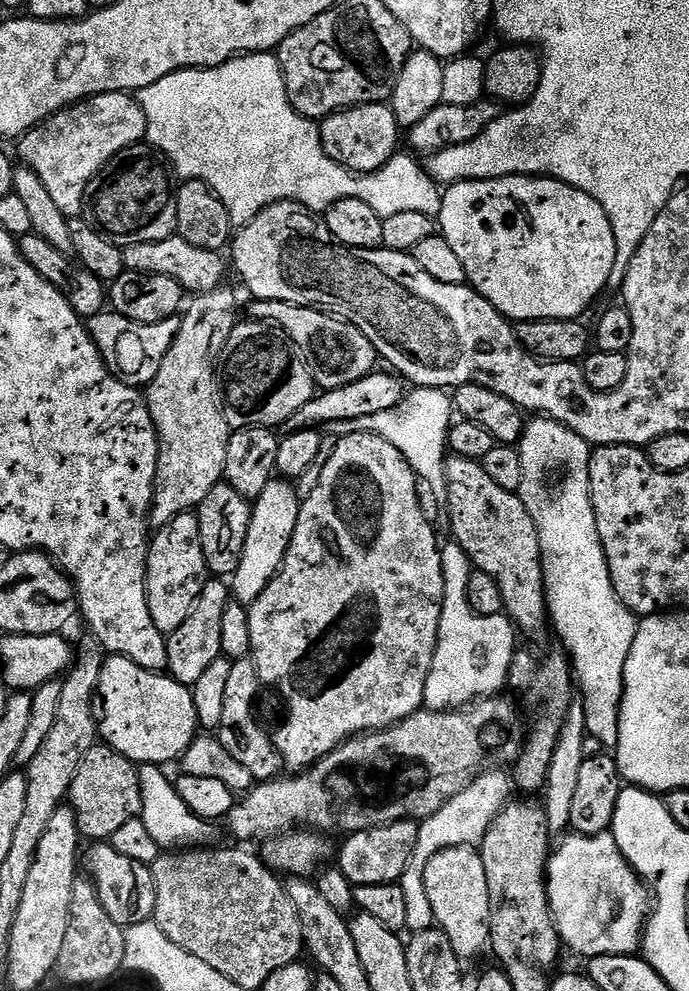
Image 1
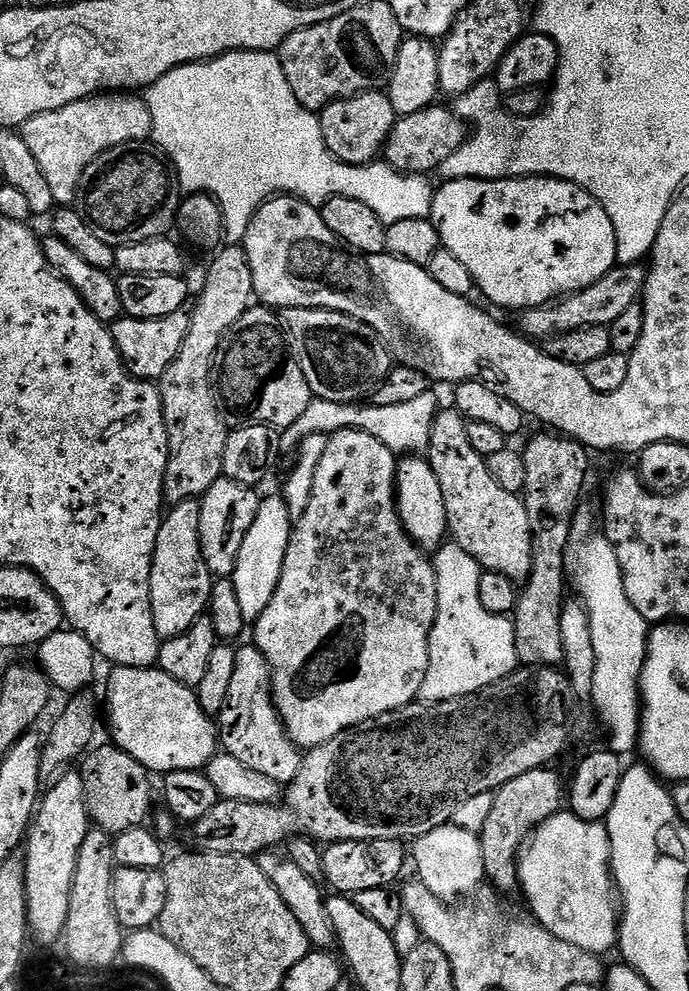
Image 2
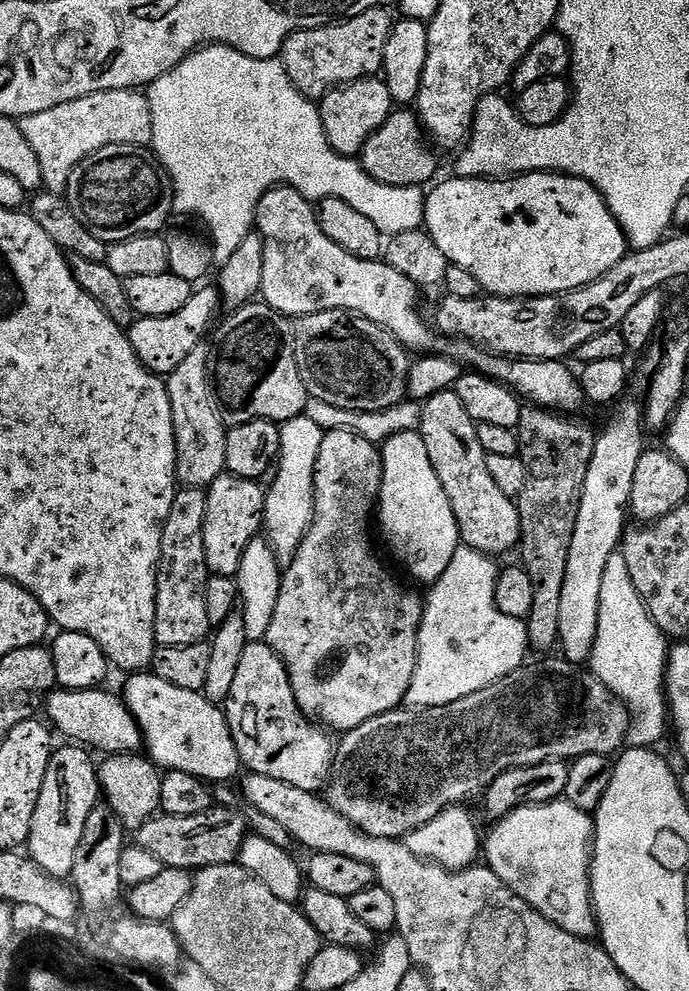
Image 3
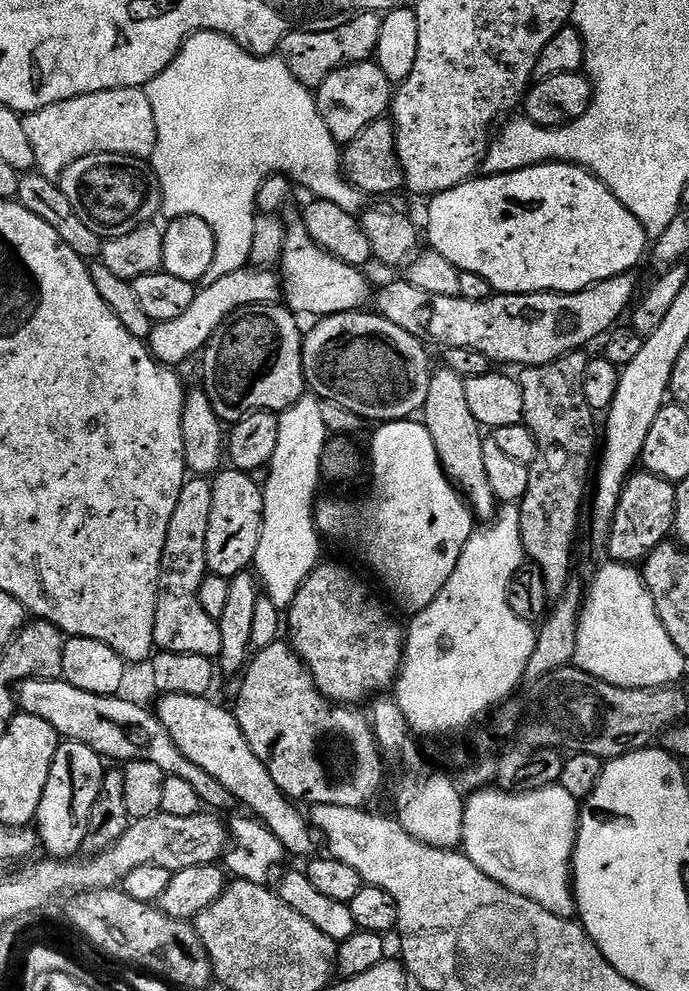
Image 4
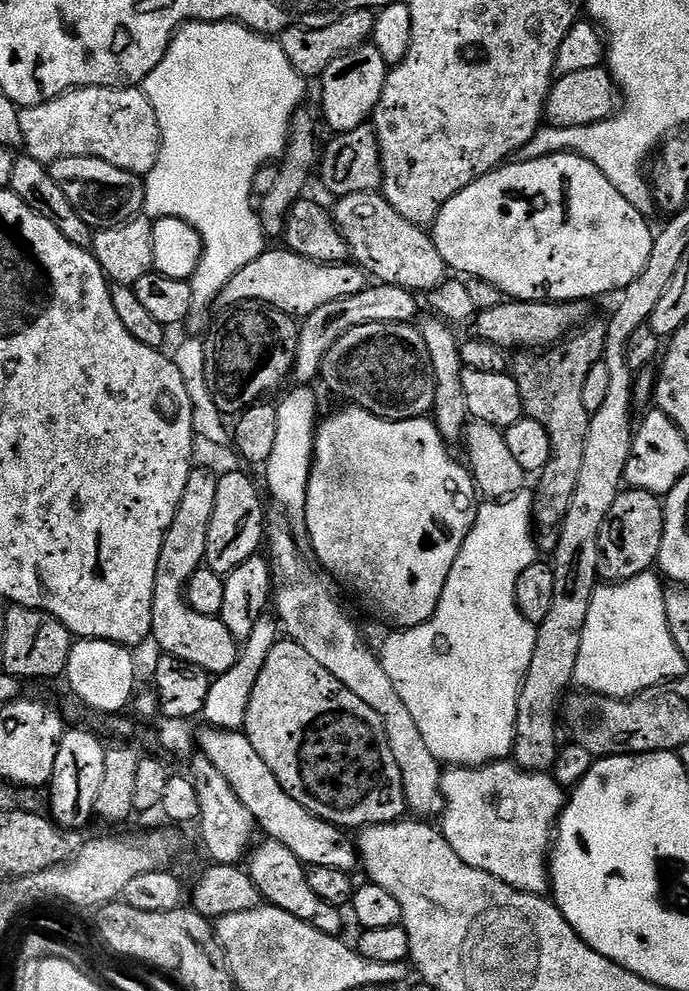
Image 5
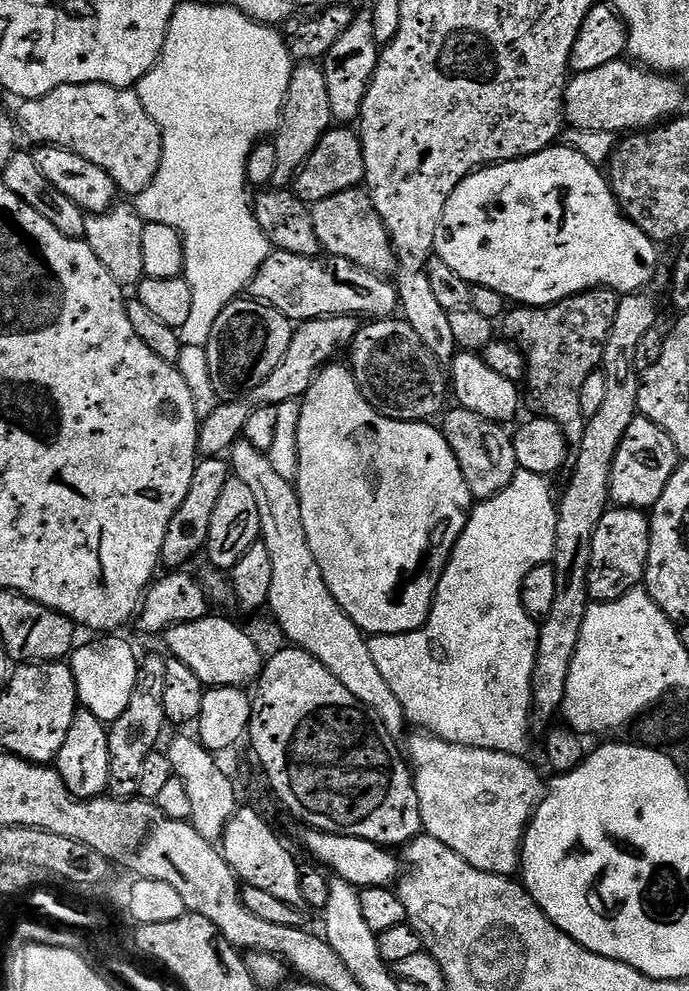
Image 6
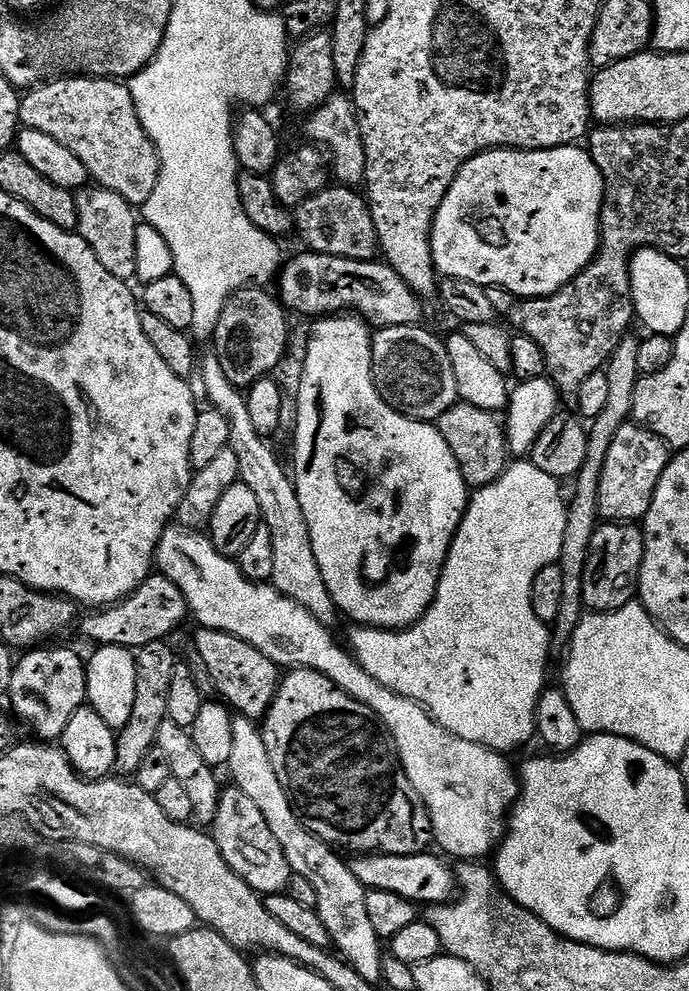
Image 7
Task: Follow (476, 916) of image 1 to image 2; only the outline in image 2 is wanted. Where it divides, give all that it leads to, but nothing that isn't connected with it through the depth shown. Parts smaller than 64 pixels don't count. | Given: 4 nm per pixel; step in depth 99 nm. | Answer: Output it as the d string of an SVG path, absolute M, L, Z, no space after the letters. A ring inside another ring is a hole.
M455 822L443 824L427 832L425 836L415 837L416 849L411 849L410 856L416 859L416 872L419 883L425 884L428 889L445 902L456 902L467 897L473 890L485 883L484 863L482 862L482 846L479 835L465 828L460 828Z

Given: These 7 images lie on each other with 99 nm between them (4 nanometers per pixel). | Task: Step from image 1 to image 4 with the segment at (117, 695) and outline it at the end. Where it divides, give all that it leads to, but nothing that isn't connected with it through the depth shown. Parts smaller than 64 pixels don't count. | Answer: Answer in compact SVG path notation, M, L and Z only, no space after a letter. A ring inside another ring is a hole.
M170 694L161 695L159 699L160 705L155 705L154 711L162 726L166 726L174 746L178 746L178 750L182 750L182 754L186 754L194 766L202 766L206 774L218 778L218 782L222 782L222 786L234 794L237 805L244 807L245 804L249 808L247 811L282 842L285 853L311 857L317 837L309 817L305 813L303 816L296 809L299 807L281 792L274 778L270 778L270 770L266 770L258 754L250 750L250 742L246 742L246 734L242 734L235 715L229 709L227 712L222 705L215 704L212 698Z

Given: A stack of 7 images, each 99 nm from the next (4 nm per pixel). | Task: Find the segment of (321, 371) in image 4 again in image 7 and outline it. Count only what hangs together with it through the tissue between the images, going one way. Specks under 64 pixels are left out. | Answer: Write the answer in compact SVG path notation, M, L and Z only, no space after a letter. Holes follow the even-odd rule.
M407 324L375 329L372 332L372 377L381 398L411 420L439 421L450 406L458 403L458 382L454 382L446 343L427 332L424 326Z

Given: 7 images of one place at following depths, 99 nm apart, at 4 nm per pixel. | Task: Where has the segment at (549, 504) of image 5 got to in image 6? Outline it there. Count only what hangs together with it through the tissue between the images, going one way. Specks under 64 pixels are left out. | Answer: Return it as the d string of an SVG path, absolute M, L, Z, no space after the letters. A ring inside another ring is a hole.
M592 288L588 292L579 292L576 296L559 300L556 304L548 304L544 308L512 306L502 317L503 339L517 344L526 358L527 411L529 408L532 411L529 413L558 422L558 426L562 426L562 434L566 434L566 442L569 446L579 446L582 442L586 423L586 418L582 414L582 386L586 383L586 378L590 378L590 374L597 372L604 363L606 338L610 338L610 329L614 327L614 317L618 314L619 301L620 296L610 288Z

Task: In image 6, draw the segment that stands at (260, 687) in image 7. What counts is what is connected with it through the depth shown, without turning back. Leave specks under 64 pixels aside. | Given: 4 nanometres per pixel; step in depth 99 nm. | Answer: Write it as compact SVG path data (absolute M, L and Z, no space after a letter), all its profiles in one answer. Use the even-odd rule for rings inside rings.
M209 614L198 622L175 624L174 627L163 633L162 640L168 643L168 648L172 651L169 652L171 659L186 662L186 666L190 666L190 670L194 670L194 674L198 674L198 678L204 685L213 688L244 688L255 685L259 681L266 663L265 653L260 653L260 648L252 641L250 633L243 632L234 621L227 620L224 616L216 616L216 614Z

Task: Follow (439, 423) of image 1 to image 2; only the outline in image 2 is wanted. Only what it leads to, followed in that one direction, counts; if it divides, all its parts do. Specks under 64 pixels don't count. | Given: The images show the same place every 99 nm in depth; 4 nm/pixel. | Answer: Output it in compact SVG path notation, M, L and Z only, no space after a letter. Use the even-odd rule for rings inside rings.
M427 391L418 394L418 398L413 398L410 402L400 403L399 406L378 406L373 403L369 408L360 408L364 406L361 406L359 403L339 404L338 402L317 400L314 398L310 402L310 406L306 406L305 412L290 427L283 429L280 436L281 449L288 450L288 448L291 448L291 450L296 450L300 447L303 440L311 435L326 435L329 437L333 432L341 432L349 428L350 430L362 430L366 434L378 438L378 442L382 442L382 446L386 446L391 452L397 454L423 453L430 442L430 430L438 411L438 405L436 405L436 400L432 395L431 391Z

